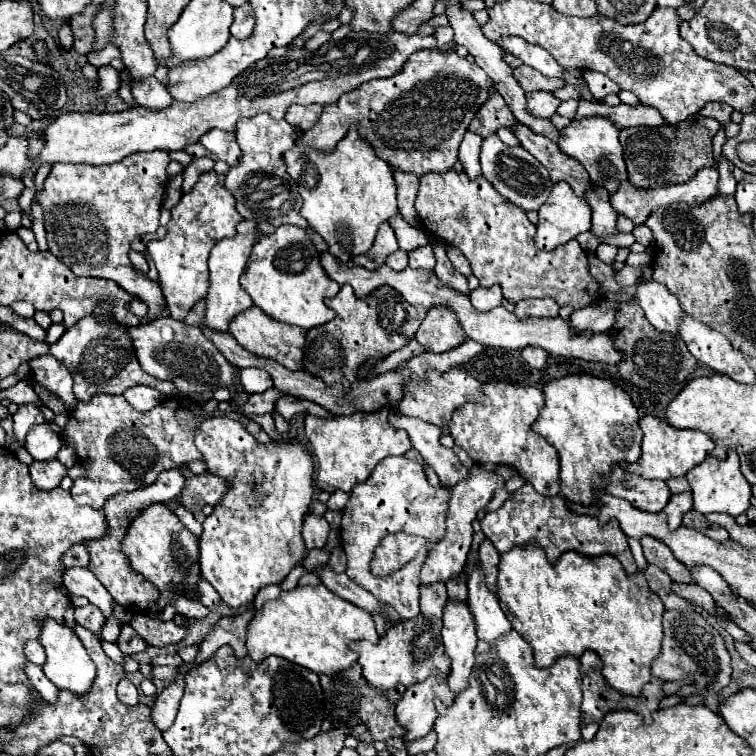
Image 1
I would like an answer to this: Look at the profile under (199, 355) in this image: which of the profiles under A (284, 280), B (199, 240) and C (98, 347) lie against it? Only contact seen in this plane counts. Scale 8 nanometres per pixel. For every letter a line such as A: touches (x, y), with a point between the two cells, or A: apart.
A: apart
B: touches (176, 319)
C: touches (141, 366)

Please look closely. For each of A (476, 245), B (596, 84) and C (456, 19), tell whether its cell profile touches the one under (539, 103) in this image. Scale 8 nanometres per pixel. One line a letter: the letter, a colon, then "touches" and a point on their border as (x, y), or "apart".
A: apart
B: apart
C: touches (531, 111)

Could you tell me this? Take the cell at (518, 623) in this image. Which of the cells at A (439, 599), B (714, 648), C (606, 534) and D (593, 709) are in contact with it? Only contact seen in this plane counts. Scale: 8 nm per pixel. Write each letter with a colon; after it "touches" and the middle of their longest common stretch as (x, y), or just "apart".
A: apart
B: touches (661, 644)
C: touches (575, 551)
D: touches (601, 670)

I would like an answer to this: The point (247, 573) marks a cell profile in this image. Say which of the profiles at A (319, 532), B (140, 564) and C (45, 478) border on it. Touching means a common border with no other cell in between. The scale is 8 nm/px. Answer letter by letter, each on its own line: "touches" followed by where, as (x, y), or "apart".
A: touches (301, 530)
B: touches (198, 557)
C: apart

